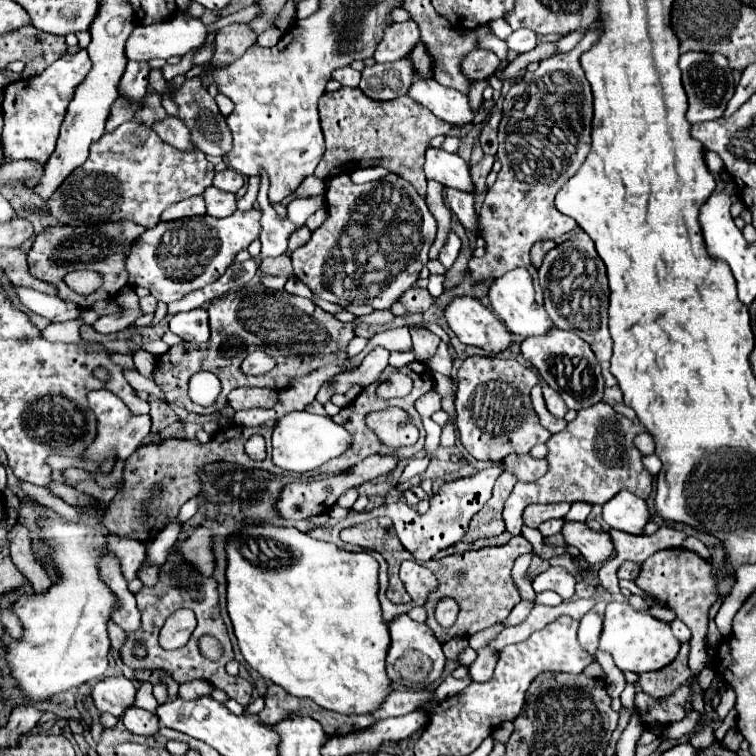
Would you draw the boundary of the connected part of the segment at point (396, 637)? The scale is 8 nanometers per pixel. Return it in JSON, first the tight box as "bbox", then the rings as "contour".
{"bbox":[387,615,447,691],"contour":[[[401,615],[391,621],[389,633],[391,633],[391,645],[387,651],[387,677],[393,683],[401,683],[407,689],[421,691],[423,687],[427,687],[443,677],[447,659],[443,655],[441,643],[435,639],[433,631],[425,623],[417,623],[413,619],[409,619],[407,615]]]}

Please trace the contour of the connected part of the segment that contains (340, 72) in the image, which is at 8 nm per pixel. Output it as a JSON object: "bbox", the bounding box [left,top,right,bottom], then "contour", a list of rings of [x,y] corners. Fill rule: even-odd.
{"bbox":[333,67,361,87],"contour":[[[341,67],[341,69],[335,69],[333,71],[333,79],[339,81],[341,85],[347,85],[347,87],[357,87],[359,85],[359,79],[361,79],[361,73],[351,69],[351,67]]]}

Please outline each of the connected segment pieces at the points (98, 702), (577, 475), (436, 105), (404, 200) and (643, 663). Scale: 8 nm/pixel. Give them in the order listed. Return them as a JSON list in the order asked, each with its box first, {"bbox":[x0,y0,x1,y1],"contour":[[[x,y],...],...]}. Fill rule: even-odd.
[{"bbox":[91,675,135,717],"contour":[[[117,675],[97,681],[91,699],[99,713],[111,713],[115,717],[121,717],[125,707],[135,701],[135,693],[135,685],[127,677]]]},{"bbox":[503,403,653,535],"contour":[[[597,403],[579,411],[575,421],[547,439],[547,473],[535,483],[517,483],[511,491],[503,509],[507,531],[511,531],[511,535],[521,533],[521,513],[531,503],[589,501],[603,505],[623,489],[647,499],[651,495],[653,477],[643,469],[641,453],[633,447],[633,437],[641,431],[643,429],[635,421],[615,413],[607,403]]]},{"bbox":[407,77,475,127],"contour":[[[417,77],[411,83],[407,95],[413,97],[417,103],[425,105],[427,109],[431,109],[433,115],[437,115],[439,119],[453,123],[457,127],[473,123],[473,119],[475,119],[469,103],[467,103],[467,97],[461,91],[443,87],[431,77]]]},{"bbox":[291,173,437,309],"contour":[[[389,173],[383,179],[369,181],[363,185],[353,185],[349,181],[349,175],[337,175],[329,181],[327,193],[327,219],[325,223],[311,231],[311,239],[293,251],[291,261],[293,261],[293,275],[303,281],[315,297],[337,303],[341,307],[347,305],[371,305],[375,309],[389,309],[409,287],[415,285],[419,279],[419,271],[427,263],[427,253],[429,247],[435,241],[435,231],[437,223],[435,217],[429,213],[425,199],[417,195],[415,187],[407,183],[403,177]],[[369,219],[389,219],[387,227],[377,233],[373,233],[373,221]],[[369,241],[377,243],[377,251],[369,255]]]},{"bbox":[599,601,681,673],"contour":[[[615,601],[607,605],[603,617],[603,631],[599,637],[599,651],[609,653],[619,669],[633,673],[657,671],[675,659],[679,645],[681,643],[671,633],[669,623],[657,621],[655,617],[649,615],[647,609],[635,611],[627,603],[615,603]]]}]

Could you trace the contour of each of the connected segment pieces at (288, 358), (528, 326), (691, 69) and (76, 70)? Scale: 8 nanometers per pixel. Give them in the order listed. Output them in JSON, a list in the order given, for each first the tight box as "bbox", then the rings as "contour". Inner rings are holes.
[{"bbox":[153,283,355,415],"contour":[[[251,283],[239,291],[229,291],[227,295],[213,299],[209,303],[211,337],[201,345],[175,345],[165,355],[157,357],[153,381],[163,391],[167,403],[195,411],[199,415],[219,413],[227,407],[227,395],[237,387],[269,387],[273,391],[287,389],[293,381],[317,371],[323,365],[345,365],[347,347],[355,337],[355,323],[341,323],[311,299],[295,297],[287,291],[273,291],[261,283]],[[255,349],[267,355],[277,355],[277,365],[273,371],[261,377],[245,377],[239,369],[241,361]],[[199,369],[213,371],[223,385],[223,391],[213,407],[199,407],[191,403],[187,395],[187,381]]]},{"bbox":[489,267,551,337],"contour":[[[519,267],[513,269],[509,273],[505,273],[499,279],[493,279],[489,285],[489,303],[493,307],[493,313],[503,321],[503,325],[511,331],[517,333],[521,337],[529,337],[529,335],[543,335],[547,329],[551,329],[551,319],[547,317],[545,309],[539,307],[535,303],[535,291],[533,291],[533,283],[531,283],[531,275],[527,269]]]},{"bbox":[679,53,735,123],"contour":[[[685,53],[679,59],[679,67],[683,71],[683,87],[689,97],[689,111],[687,121],[699,123],[709,119],[719,119],[725,111],[727,101],[731,99],[735,91],[733,83],[733,71],[727,65],[727,59],[723,55],[707,55],[707,53]]]},{"bbox":[1,49,89,163],"contour":[[[81,49],[75,55],[65,53],[35,79],[21,79],[5,87],[5,99],[1,103],[5,117],[1,147],[7,161],[37,159],[39,163],[47,163],[55,149],[59,125],[63,123],[67,105],[73,99],[73,89],[85,79],[89,69],[89,55],[85,49]]]}]

